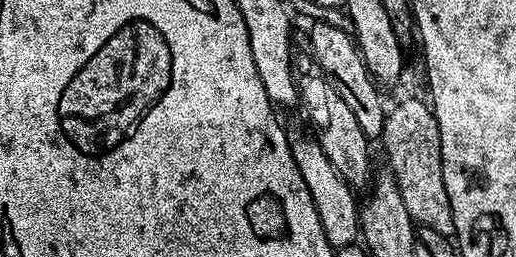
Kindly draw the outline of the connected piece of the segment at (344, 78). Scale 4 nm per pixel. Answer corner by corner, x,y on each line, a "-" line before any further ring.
313,21
310,27
312,31
308,34
308,42
312,45
310,47
312,57
316,59
322,72
326,72
326,76
332,81
332,87
350,107
350,112
354,112
354,117
357,118
365,136
370,140
379,139
384,130
386,105
384,106
383,100
380,99
381,87
366,68
364,58
356,46
355,37
342,28
324,22

